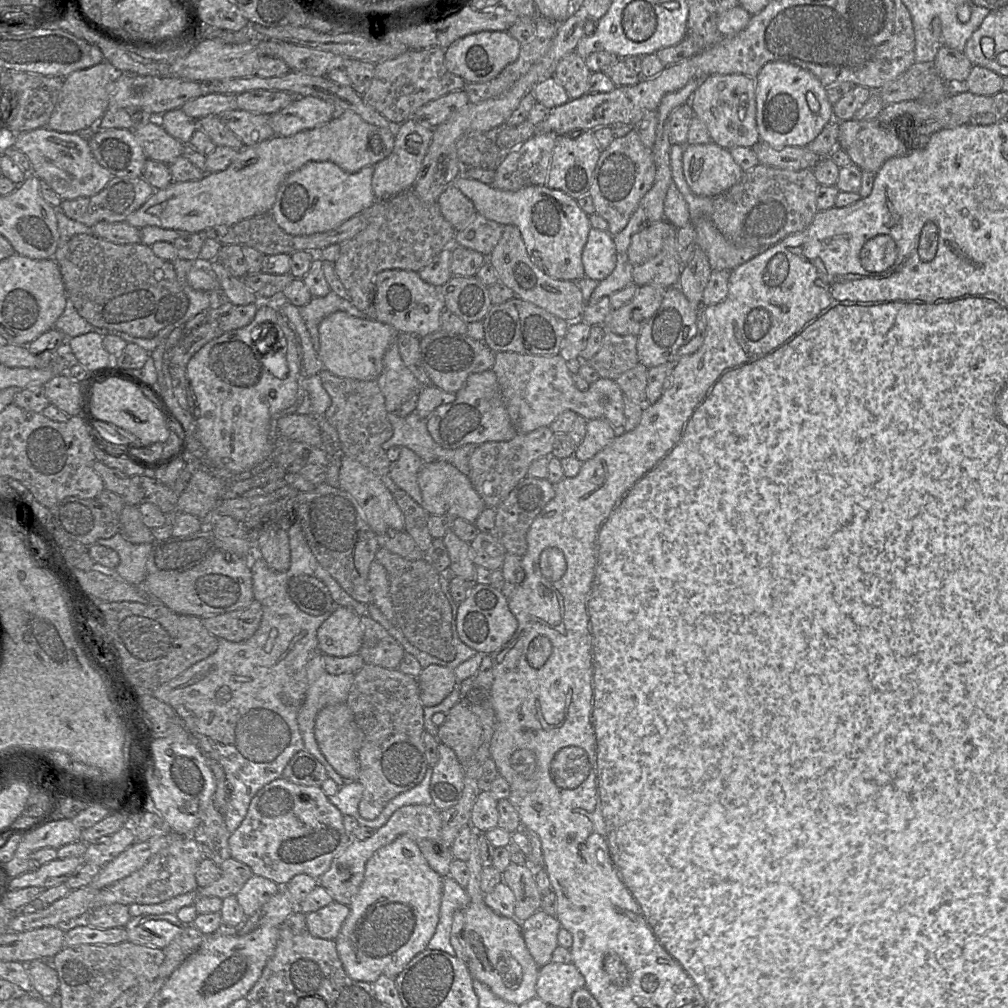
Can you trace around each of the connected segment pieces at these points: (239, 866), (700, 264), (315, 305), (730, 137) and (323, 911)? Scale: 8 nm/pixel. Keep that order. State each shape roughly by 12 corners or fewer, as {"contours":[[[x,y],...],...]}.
{"contours":[[[231,857],[220,877],[197,888],[198,897],[236,896],[253,875],[249,866]],[[699,247],[683,268],[678,287],[700,308],[712,268]],[[333,291],[312,297],[299,310],[317,354],[318,326],[324,318],[344,311],[369,318]],[[703,78],[690,105],[711,142],[760,141],[756,80]],[[333,901],[306,914],[314,937],[335,940],[349,912]]]}

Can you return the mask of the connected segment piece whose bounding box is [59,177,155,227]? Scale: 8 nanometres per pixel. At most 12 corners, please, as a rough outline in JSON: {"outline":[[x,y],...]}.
{"outline":[[113,177],[96,195],[59,209],[87,227],[125,222],[155,189],[142,177]]}

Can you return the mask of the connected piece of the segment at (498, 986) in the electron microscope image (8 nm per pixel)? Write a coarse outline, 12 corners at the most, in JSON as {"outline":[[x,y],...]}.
{"outline":[[464,910],[473,979],[516,1005],[536,997],[540,967],[517,919]]}

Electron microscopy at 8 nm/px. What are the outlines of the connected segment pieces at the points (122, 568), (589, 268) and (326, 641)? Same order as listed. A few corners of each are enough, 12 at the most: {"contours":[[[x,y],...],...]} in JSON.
{"contours":[[[120,532],[95,544],[119,555],[115,573],[142,586],[152,544],[133,544]],[[591,228],[585,276],[604,280],[616,266],[614,236]],[[337,606],[317,630],[320,652],[346,657],[363,641],[360,616]]]}

